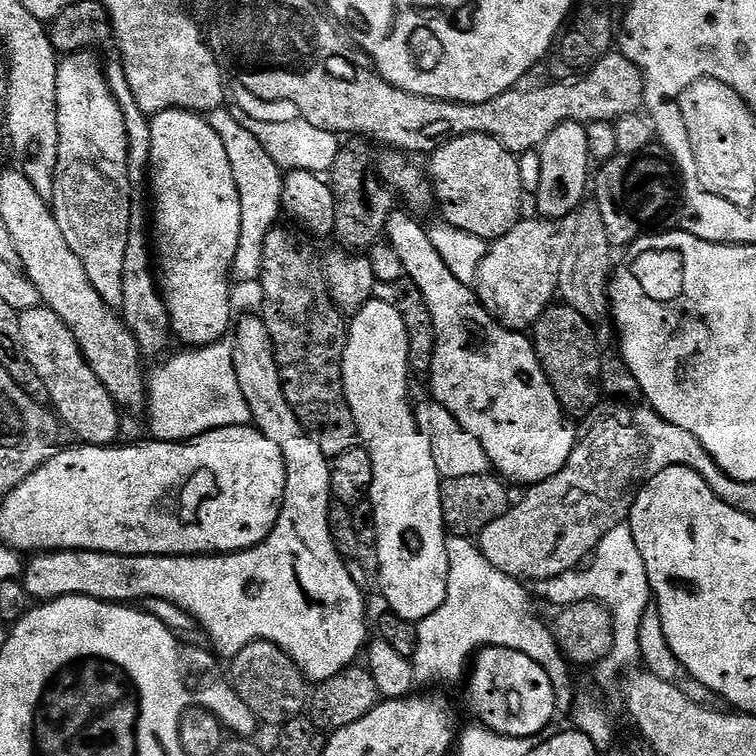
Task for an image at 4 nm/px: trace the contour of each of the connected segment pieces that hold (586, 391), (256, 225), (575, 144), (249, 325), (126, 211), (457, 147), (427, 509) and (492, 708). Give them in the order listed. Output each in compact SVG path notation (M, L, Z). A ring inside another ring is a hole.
M563 302L553 303L538 318L530 329L532 348L536 351L538 362L554 390L561 409L569 417L583 418L598 403L597 381L602 376L602 355L596 345L596 332L593 321L582 318L578 310Z
M227 107L212 109L207 113L206 119L214 134L218 134L218 138L222 140L226 158L230 158L230 170L234 172L234 186L238 190L242 208L242 226L238 248L232 259L230 276L233 281L259 280L262 270L262 242L279 221L276 219L282 216L281 194L284 182L282 169L275 164L273 158L270 158L253 134L234 122Z
M566 122L550 134L538 149L542 158L542 178L538 182L538 190L534 194L536 208L541 217L553 222L571 217L581 204L585 203L584 191L590 188L590 172L588 176L588 129L583 124Z
M244 314L235 321L234 332L236 328L236 337L230 340L232 345L232 365L234 374L238 378L238 386L246 398L246 406L250 406L252 415L252 424L254 425L268 441L276 447L276 451L284 465L284 494L280 497L280 516L276 524L272 527L272 532L261 544L255 548L245 548L242 552L230 552L227 554L197 554L194 556L119 556L109 552L54 552L51 550L41 551L41 556L36 556L32 561L27 561L26 567L22 572L22 583L25 590L31 594L33 601L47 602L56 600L59 596L89 596L95 600L107 600L109 602L145 602L148 599L165 599L166 602L172 602L175 606L181 607L196 620L197 625L208 631L208 636L214 643L220 647L219 655L221 657L233 658L238 655L244 647L251 643L265 640L274 643L287 652L290 659L297 664L309 681L323 682L334 678L338 673L345 672L347 668L353 667L356 660L361 659L366 645L369 643L368 636L368 608L364 605L364 592L356 585L356 580L352 577L352 572L347 568L345 557L341 556L336 549L334 538L330 534L330 522L328 521L328 510L330 507L330 474L328 473L329 461L325 453L318 450L311 436L304 431L304 428L296 421L296 415L290 410L286 398L282 394L280 385L280 372L276 368L276 357L273 356L271 347L268 343L268 335L264 321L256 314Z
M83 50L75 54L68 54L59 61L56 69L56 122L58 142L56 146L56 169L52 178L52 195L50 207L54 218L58 222L58 230L62 230L62 238L66 238L66 246L78 254L78 262L82 262L82 270L86 270L86 278L90 278L90 286L98 290L98 294L110 306L118 306L122 302L122 254L125 251L127 224L130 220L133 197L128 197L130 183L128 181L128 139L126 138L126 124L122 112L112 91L108 89L108 81L102 68L96 65L96 60L91 51Z
M466 134L462 138L448 140L434 153L431 153L432 176L430 172L430 188L434 200L440 203L443 223L449 228L457 228L466 234L474 234L481 242L491 242L502 238L522 219L520 203L526 199L522 186L522 174L518 174L517 153L506 150L502 142L490 138L486 134Z
M373 298L368 303L363 304L359 312L351 317L352 325L347 325L346 339L342 344L342 355L340 356L340 378L344 381L344 397L348 399L348 409L352 411L352 422L355 435L362 445L364 455L368 457L368 469L372 472L372 480L368 483L367 499L372 503L371 523L376 523L376 560L380 563L380 588L384 591L384 600L388 603L387 607L395 612L397 616L406 618L413 622L424 620L446 598L446 586L448 585L448 555L446 554L446 542L448 536L444 527L444 515L442 514L442 498L440 497L441 477L435 468L432 467L429 457L426 455L425 445L422 443L422 437L416 426L416 415L413 405L408 405L408 376L410 369L408 367L408 335L406 326L402 322L402 316L398 314L391 302L387 299Z
M486 648L475 657L467 677L466 685L472 691L472 708L483 727L489 728L503 736L526 738L527 736L539 737L540 731L556 716L558 705L556 702L556 687L550 682L546 670L534 662L534 658L526 658L518 650L509 648Z

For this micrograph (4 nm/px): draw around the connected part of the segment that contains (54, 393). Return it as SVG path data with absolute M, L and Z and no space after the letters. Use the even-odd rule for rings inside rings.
M43 306L20 313L18 347L36 377L42 382L47 399L63 427L77 436L77 441L86 444L111 446L117 443L120 432L121 409L112 400L111 394L90 370L84 360L72 331L54 314L54 310Z

